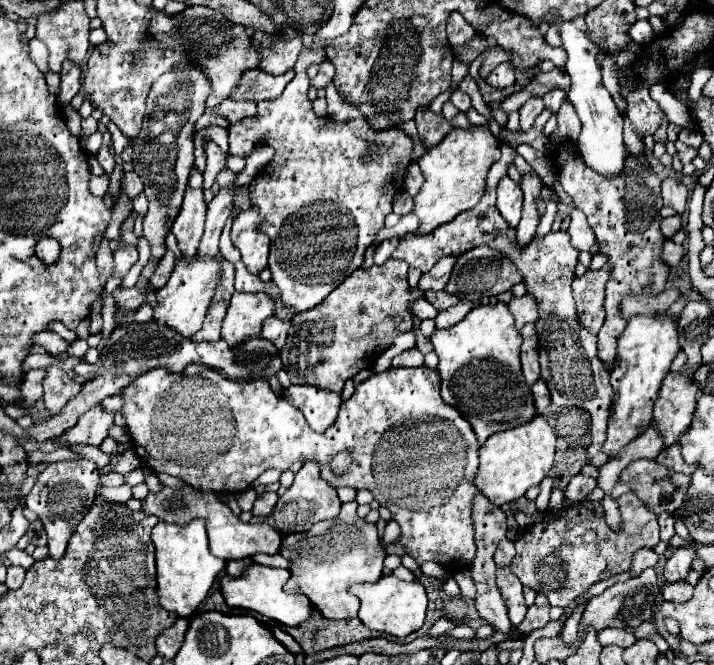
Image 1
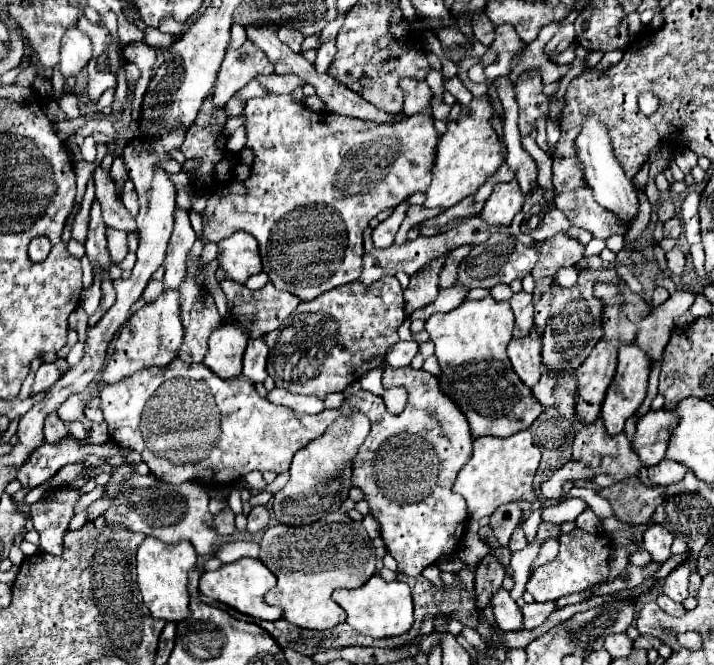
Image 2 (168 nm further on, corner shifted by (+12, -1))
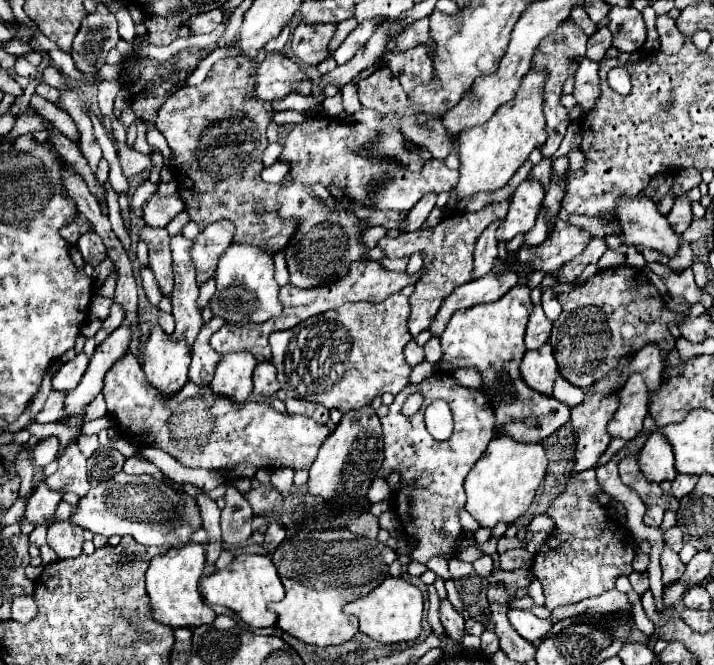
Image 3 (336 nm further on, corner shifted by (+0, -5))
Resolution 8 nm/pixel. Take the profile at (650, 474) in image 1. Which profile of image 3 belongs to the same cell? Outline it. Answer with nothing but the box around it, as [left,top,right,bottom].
[644,507,664,527]

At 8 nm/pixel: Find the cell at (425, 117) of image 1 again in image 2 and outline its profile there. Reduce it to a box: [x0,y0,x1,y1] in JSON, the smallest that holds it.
[400,79,432,115]

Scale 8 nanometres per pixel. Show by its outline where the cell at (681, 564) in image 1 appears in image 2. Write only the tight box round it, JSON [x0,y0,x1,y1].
[662,561,690,603]

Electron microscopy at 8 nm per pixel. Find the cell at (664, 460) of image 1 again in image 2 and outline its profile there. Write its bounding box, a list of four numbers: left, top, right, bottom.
[648,461,686,487]

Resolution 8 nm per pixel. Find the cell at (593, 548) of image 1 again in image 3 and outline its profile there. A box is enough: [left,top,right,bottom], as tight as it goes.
[532,469,636,611]

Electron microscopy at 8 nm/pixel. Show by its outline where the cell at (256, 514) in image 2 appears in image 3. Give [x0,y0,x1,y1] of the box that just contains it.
[264,523,286,553]

